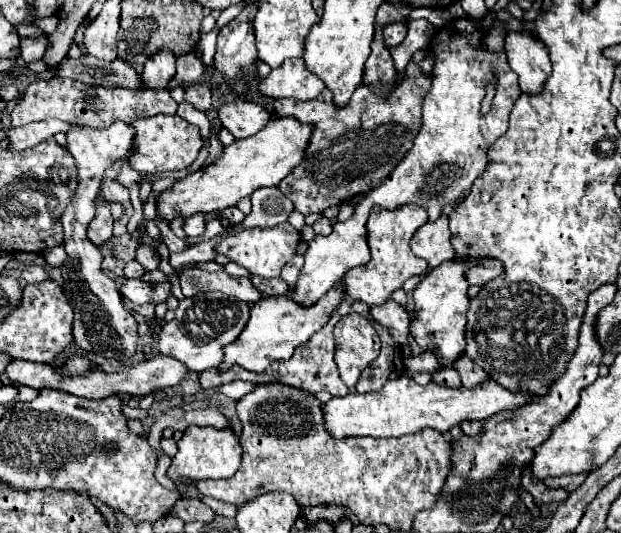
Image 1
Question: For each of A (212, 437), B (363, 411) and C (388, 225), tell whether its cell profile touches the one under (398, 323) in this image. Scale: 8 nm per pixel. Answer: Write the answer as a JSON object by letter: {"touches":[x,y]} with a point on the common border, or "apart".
{"A":"apart","B":"apart","C":{"touches":[382,304]}}

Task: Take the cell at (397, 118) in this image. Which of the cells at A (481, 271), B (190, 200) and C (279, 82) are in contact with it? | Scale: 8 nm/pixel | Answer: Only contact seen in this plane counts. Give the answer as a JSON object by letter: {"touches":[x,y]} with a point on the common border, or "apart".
{"A":"apart","B":{"touches":[304,148]},"C":{"touches":[302,100]}}

